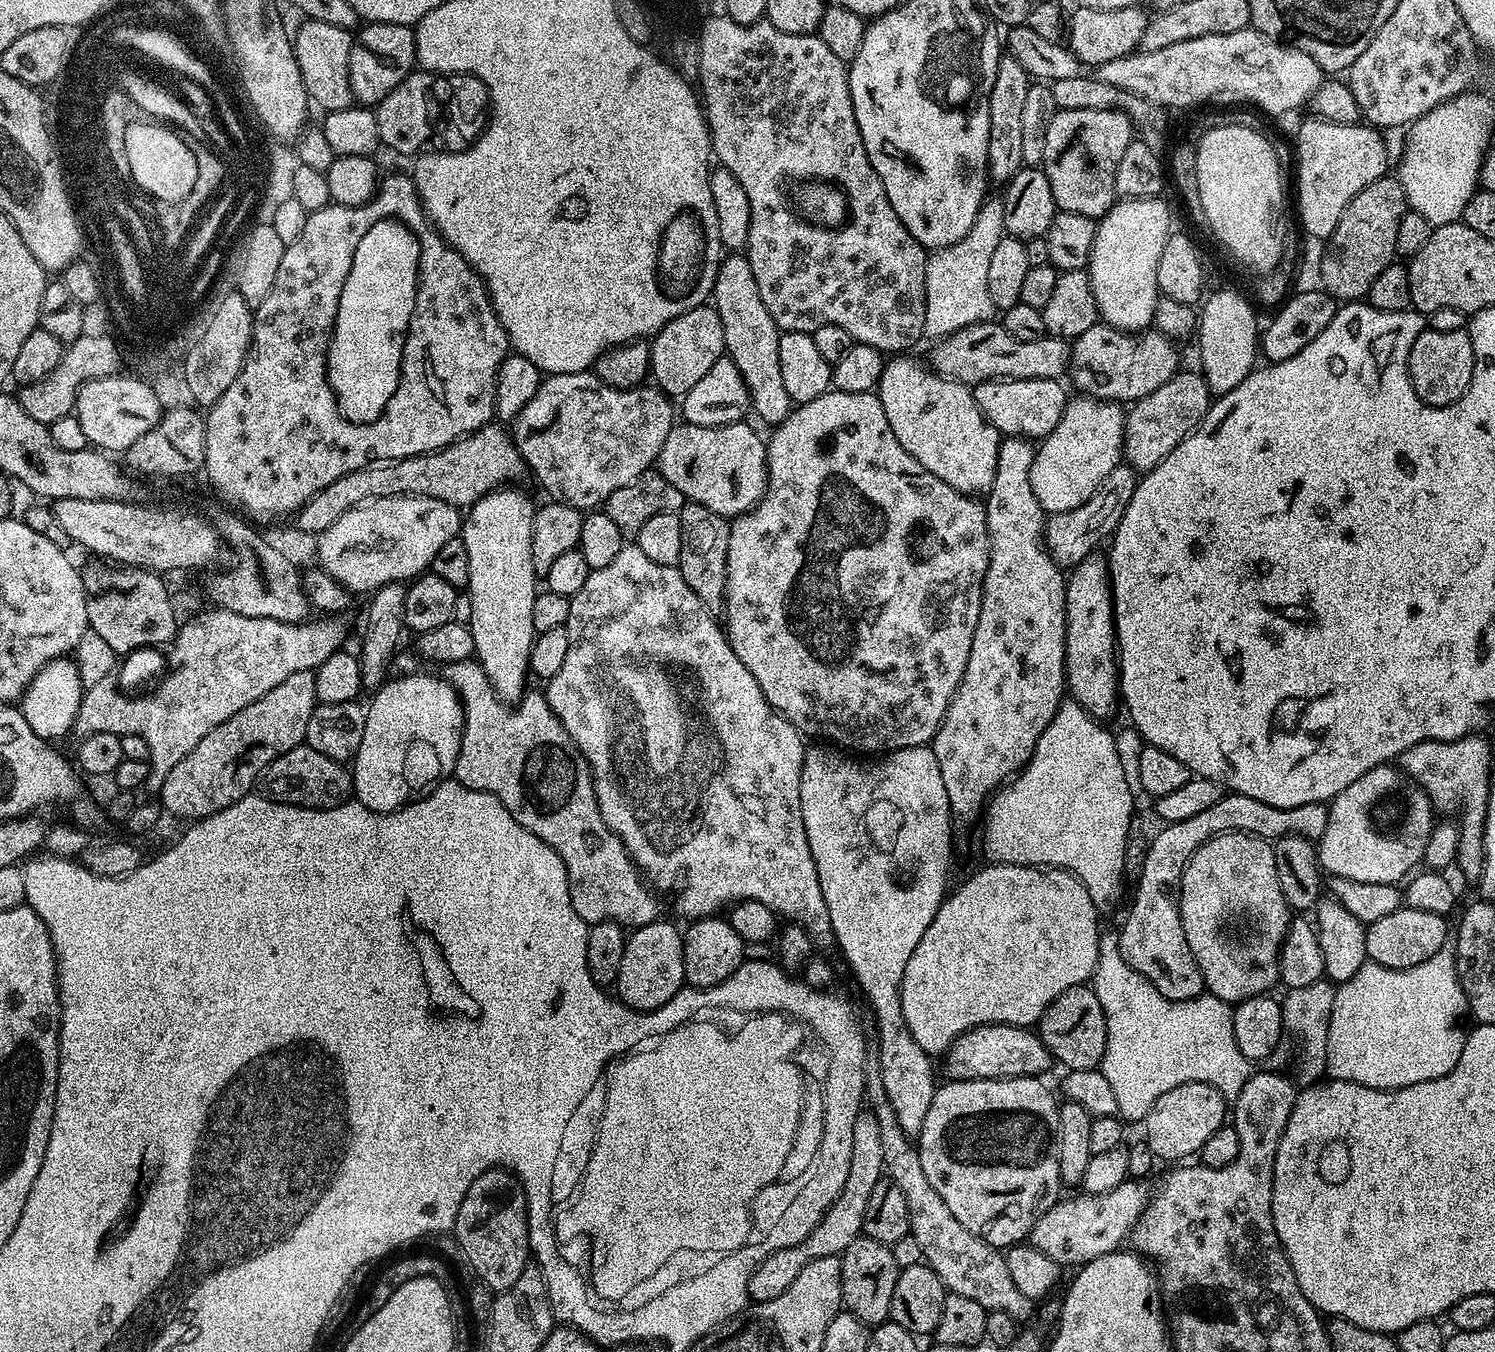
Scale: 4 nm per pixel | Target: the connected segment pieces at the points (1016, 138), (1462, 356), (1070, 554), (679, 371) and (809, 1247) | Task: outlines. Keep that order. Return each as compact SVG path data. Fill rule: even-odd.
M1001 55L998 74L994 74L994 90L990 90L990 138L988 139L988 178L993 185L1007 185L1024 164L1022 158L1022 109L1026 103L1026 90L1033 81L1022 70L1018 58Z
M1430 326L1414 340L1408 359L1408 376L1420 401L1432 408L1446 408L1460 400L1469 388L1475 361L1467 329L1440 330Z
M1121 462L1090 494L1090 498L1082 506L1074 506L1074 510L1062 510L1051 513L1044 521L1044 546L1054 558L1054 562L1062 570L1071 570L1081 564L1087 556L1093 555L1100 543L1111 537L1116 531L1122 514L1126 514L1126 506L1130 506L1130 498L1134 498L1134 490L1138 483L1136 469Z
M711 303L699 304L697 308L678 314L662 330L651 337L650 369L651 379L669 398L683 398L725 355L724 335L722 334L722 318L718 318L715 307Z
M857 1143L852 1149L852 1161L850 1162L850 1174L846 1174L846 1186L842 1186L842 1194L838 1194L836 1201L826 1210L822 1222L810 1230L810 1234L801 1242L799 1251L805 1252L808 1260L817 1260L827 1256L840 1256L860 1237L864 1231L864 1219L866 1218L866 1202L870 1202L870 1194L874 1186L882 1179L884 1159L880 1153L879 1143Z

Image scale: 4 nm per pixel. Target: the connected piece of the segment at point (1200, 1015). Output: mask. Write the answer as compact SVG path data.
M1112 942L1112 944L1101 943L1098 950L1098 962L1096 969L1092 971L1090 986L1096 992L1098 1002L1102 1002L1102 1014L1106 1014L1106 1050L1104 1057L1100 1059L1099 1070L1106 1078L1106 1082L1110 1082L1110 1087L1114 1089L1114 1098L1118 1101L1118 1115L1121 1120L1125 1122L1131 1122L1131 1120L1143 1121L1144 1117L1155 1106L1156 1100L1162 1098L1162 1094L1166 1094L1170 1090L1174 1090L1174 1086L1182 1086L1186 1082L1206 1082L1220 1091L1225 1101L1228 1102L1235 1101L1236 1096L1242 1094L1242 1086L1246 1086L1246 1082L1251 1078L1254 1064L1253 1061L1246 1058L1246 1054L1242 1054L1242 1050L1238 1050L1238 1042L1234 1038L1233 1005L1227 1004L1224 1000L1219 1000L1211 994L1201 994L1192 1000L1171 1000L1162 994L1158 994L1158 990L1149 980L1142 978L1142 974L1138 974L1124 961L1120 953L1120 945L1116 942Z

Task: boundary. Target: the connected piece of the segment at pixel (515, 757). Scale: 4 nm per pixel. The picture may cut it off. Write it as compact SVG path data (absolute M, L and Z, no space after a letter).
M475 659L463 660L457 664L447 665L446 672L448 672L446 673L448 683L460 693L460 704L464 708L464 729L460 735L460 757L456 759L454 779L464 788L497 796L502 802L502 806L506 806L506 810L510 810L510 814L519 824L526 826L526 830L530 830L538 838L542 838L542 842L546 842L546 846L550 846L550 850L554 850L558 854L558 858L562 858L562 862L566 866L566 874L568 875L568 889L570 890L570 902L574 906L574 914L578 914L578 918L585 920L589 926L598 922L612 920L615 924L631 930L641 928L650 922L661 919L660 904L656 901L658 899L657 893L650 887L647 879L642 878L640 869L637 868L634 861L630 858L630 854L626 850L624 843L618 838L618 834L614 834L606 826L606 822L598 810L598 798L594 794L594 782L592 781L590 766L586 762L584 755L578 750L574 738L570 738L570 734L566 734L566 730L559 718L550 710L550 702L547 695L543 691L532 692L532 690L528 690L525 691L524 696L515 706L509 706L496 697L490 682L486 678L486 674L482 670L482 666L476 663Z

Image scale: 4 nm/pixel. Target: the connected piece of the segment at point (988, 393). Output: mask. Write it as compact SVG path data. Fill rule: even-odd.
M1018 378L1017 380L987 380L972 388L972 397L982 410L986 422L1005 437L1022 436L1033 442L1048 436L1068 405L1069 393L1064 393L1063 383L1050 378Z

